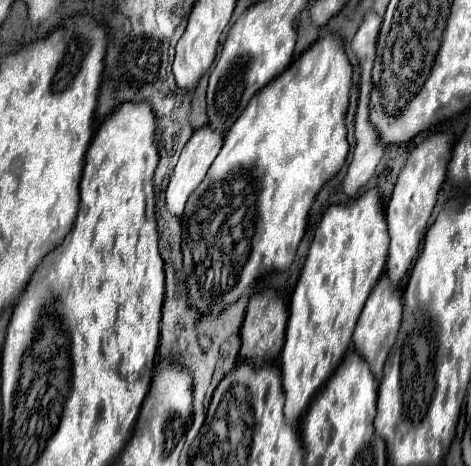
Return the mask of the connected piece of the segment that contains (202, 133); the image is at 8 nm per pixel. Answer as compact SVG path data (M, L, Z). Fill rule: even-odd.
M206 125L194 131L190 141L184 145L166 189L166 207L172 215L182 215L186 199L202 183L208 167L220 153L222 141L222 133Z

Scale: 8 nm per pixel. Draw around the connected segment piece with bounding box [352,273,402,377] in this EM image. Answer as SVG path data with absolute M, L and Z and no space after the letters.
M382 273L378 283L374 285L374 289L370 291L370 297L360 313L360 319L358 319L354 335L352 335L356 351L366 357L366 361L376 377L382 377L384 361L386 361L386 357L394 345L394 339L398 335L398 329L400 329L400 317L402 317L402 293L396 293L388 275Z

